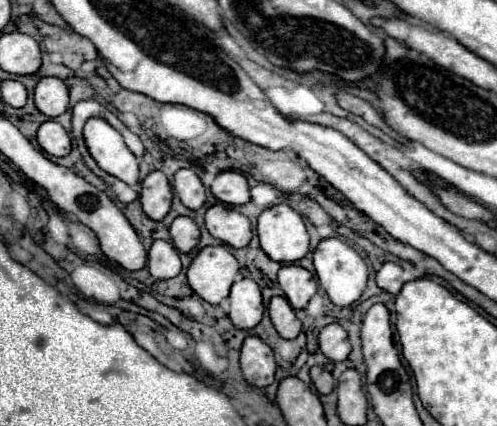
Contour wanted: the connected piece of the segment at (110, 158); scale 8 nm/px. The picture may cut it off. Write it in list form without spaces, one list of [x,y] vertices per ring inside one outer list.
[[[89,118],[83,136],[93,160],[107,174],[135,186],[139,180],[139,164],[131,150],[125,146],[121,134],[103,118]]]

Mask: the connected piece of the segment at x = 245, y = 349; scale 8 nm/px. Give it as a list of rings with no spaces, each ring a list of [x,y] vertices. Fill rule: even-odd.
[[[247,336],[241,346],[241,372],[251,386],[267,388],[275,380],[273,350],[257,336]]]

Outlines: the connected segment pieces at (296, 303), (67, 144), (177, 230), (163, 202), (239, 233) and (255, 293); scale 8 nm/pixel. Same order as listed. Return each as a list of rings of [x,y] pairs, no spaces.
[[[287,264],[279,270],[279,286],[285,292],[289,304],[295,310],[307,306],[311,296],[317,292],[317,280],[309,270],[299,264]]]
[[[47,120],[39,126],[37,142],[51,156],[67,156],[71,152],[71,138],[55,120]]]
[[[177,216],[171,222],[169,232],[171,232],[173,244],[179,252],[191,252],[199,244],[199,238],[201,238],[201,232],[199,232],[197,224],[187,216]]]
[[[161,170],[151,172],[143,180],[143,190],[139,196],[143,204],[143,212],[151,220],[163,220],[165,214],[171,210],[171,200],[173,200],[173,190],[167,182],[167,176]]]
[[[215,204],[207,210],[205,226],[213,238],[229,244],[231,248],[245,248],[251,240],[249,220],[225,204]]]
[[[241,278],[231,286],[229,294],[229,318],[231,322],[241,328],[253,328],[261,322],[265,308],[263,308],[263,298],[261,290],[255,280],[251,278]]]

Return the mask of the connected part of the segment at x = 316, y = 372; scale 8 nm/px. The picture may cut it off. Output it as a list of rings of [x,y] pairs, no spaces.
[[[321,366],[311,368],[311,378],[313,378],[313,384],[315,384],[319,394],[329,394],[333,390],[333,386],[335,386],[335,380],[333,380],[331,372],[327,372]]]

